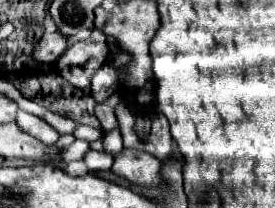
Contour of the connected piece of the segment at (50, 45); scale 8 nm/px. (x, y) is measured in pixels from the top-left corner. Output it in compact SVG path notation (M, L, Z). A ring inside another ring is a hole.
M46 31L34 49L34 57L42 63L54 63L70 45L70 39L60 31Z

